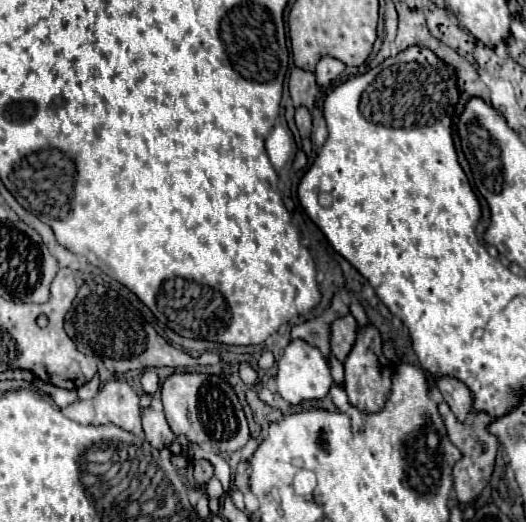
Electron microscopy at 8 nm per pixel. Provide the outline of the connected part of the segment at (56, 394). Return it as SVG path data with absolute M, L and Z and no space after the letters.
M36 381L36 387L38 387L38 389L42 389L42 391L46 391L46 393L54 399L54 403L56 403L58 407L66 407L66 405L70 405L70 403L74 403L74 401L78 399L76 391L60 389L60 387L54 387L54 385L44 383L44 381Z

